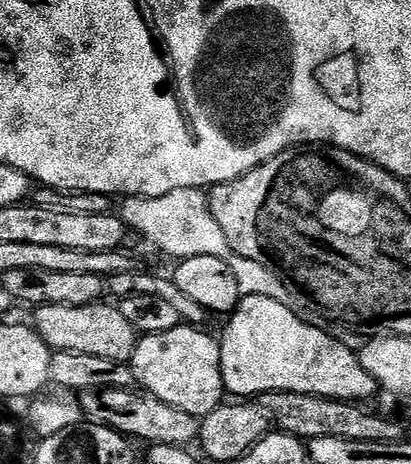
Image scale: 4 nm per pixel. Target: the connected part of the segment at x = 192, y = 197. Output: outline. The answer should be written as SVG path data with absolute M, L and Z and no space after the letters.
M178 188L174 192L166 192L166 196L157 198L124 198L122 204L124 207L119 207L118 213L129 231L133 235L141 234L146 241L153 242L162 253L169 254L172 260L190 256L218 256L218 260L222 260L222 264L226 264L230 267L230 272L234 272L234 280L238 280L241 295L270 296L270 300L286 304L286 308L295 310L303 322L311 322L319 330L327 332L330 337L345 344L353 341L354 335L346 328L312 314L310 308L304 307L303 304L296 304L286 284L282 284L282 280L278 280L278 276L274 276L270 268L262 268L262 264L254 264L254 260L246 260L246 256L238 256L238 252L230 248L230 240L226 240L226 232L222 232L218 220L214 220L207 193L203 189Z

